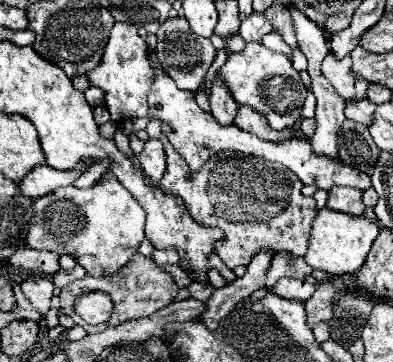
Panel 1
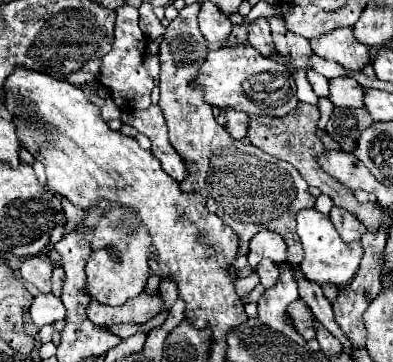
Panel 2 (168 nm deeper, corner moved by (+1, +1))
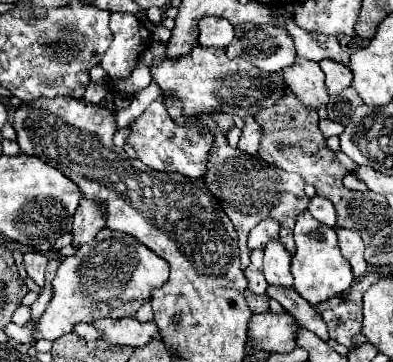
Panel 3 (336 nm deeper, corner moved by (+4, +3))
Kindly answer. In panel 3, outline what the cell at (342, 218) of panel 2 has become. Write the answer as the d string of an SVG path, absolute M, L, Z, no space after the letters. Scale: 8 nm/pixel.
M336 229L338 233L338 247L342 255L350 261L354 277L362 277L368 269L368 263L364 261L364 243L360 233L354 233L352 229Z

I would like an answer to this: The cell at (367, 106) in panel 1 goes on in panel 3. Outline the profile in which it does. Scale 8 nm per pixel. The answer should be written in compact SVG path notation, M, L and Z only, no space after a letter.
M330 59L320 61L320 67L326 73L326 89L330 95L338 95L340 91L344 91L346 87L352 85L350 67L336 63L336 61L330 61Z

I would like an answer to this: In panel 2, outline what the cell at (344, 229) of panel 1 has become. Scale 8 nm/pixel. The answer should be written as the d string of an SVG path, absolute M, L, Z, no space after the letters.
M303 209L297 213L297 235L299 235L299 239L303 243L303 251L305 251L305 257L299 265L299 269L307 281L313 281L319 285L331 283L337 287L345 287L359 271L359 261L363 255L361 243L359 241L343 243L341 237L337 235L335 227L329 223L329 217L323 217L317 209Z

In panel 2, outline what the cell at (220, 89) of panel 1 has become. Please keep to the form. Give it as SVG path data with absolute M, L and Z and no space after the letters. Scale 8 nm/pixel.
M223 111L227 117L227 131L233 139L245 141L247 139L247 129L249 129L249 115L239 113L239 111Z

